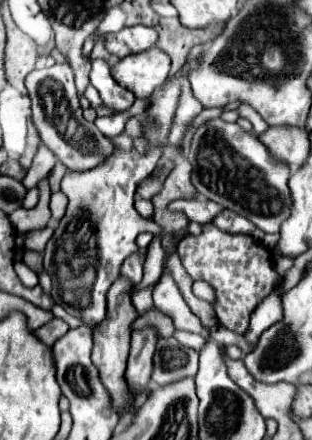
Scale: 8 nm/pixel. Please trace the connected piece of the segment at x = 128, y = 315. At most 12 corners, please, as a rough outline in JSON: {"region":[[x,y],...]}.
{"region":[[134,283],[108,291],[108,315],[94,331],[92,361],[116,411],[126,395]]}

